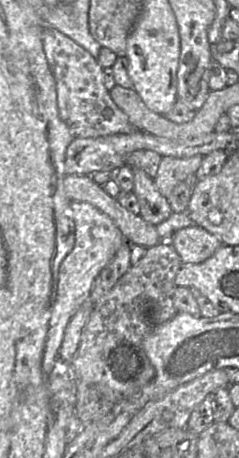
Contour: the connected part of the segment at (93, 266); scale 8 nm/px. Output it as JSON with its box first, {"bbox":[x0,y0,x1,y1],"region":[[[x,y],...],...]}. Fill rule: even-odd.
{"bbox":[42,201,127,378],"region":[[[71,201],[70,208],[75,228],[74,246],[59,268],[57,296],[51,313],[42,360],[42,371],[46,378],[51,375],[59,360],[59,351],[69,321],[90,297],[95,278],[114,257],[121,245],[127,242],[113,220],[92,204]]]}

